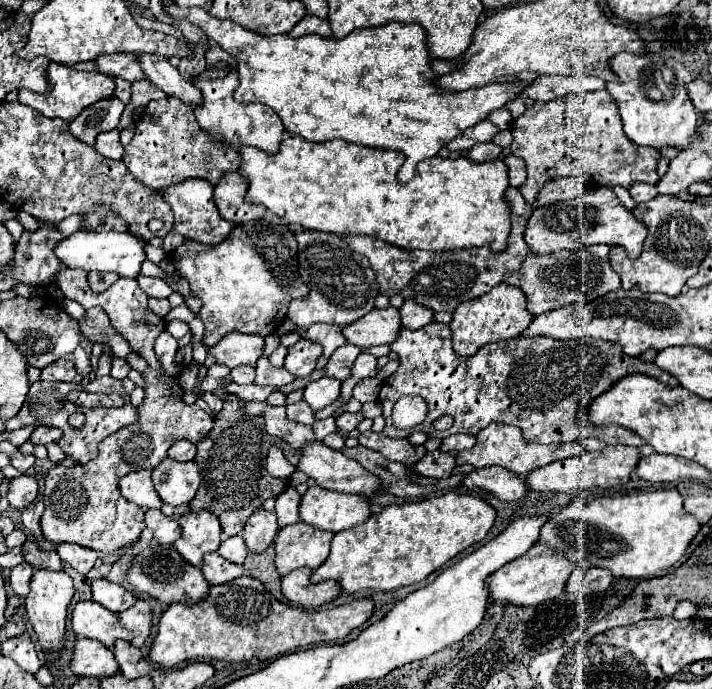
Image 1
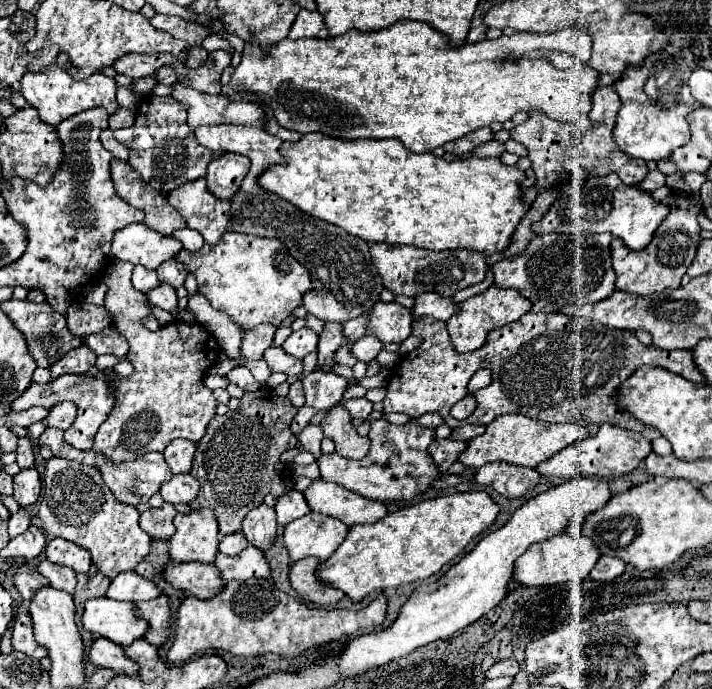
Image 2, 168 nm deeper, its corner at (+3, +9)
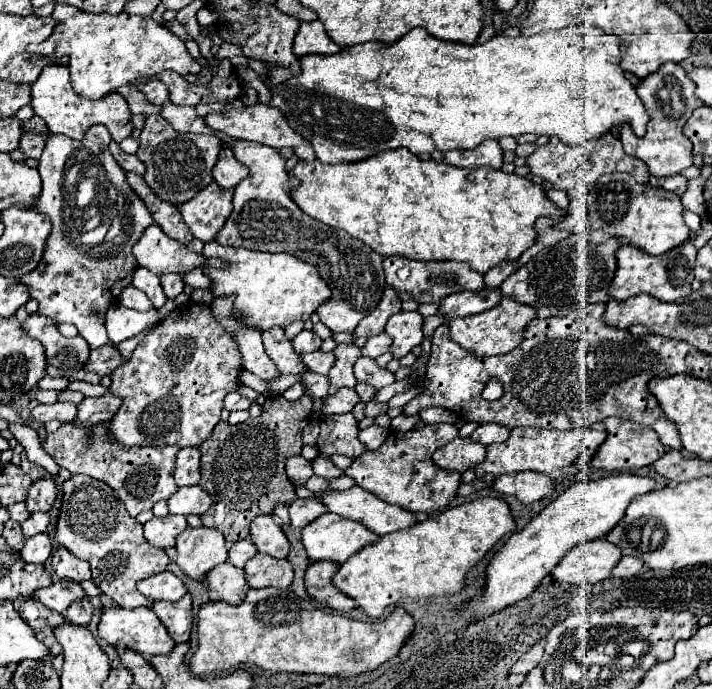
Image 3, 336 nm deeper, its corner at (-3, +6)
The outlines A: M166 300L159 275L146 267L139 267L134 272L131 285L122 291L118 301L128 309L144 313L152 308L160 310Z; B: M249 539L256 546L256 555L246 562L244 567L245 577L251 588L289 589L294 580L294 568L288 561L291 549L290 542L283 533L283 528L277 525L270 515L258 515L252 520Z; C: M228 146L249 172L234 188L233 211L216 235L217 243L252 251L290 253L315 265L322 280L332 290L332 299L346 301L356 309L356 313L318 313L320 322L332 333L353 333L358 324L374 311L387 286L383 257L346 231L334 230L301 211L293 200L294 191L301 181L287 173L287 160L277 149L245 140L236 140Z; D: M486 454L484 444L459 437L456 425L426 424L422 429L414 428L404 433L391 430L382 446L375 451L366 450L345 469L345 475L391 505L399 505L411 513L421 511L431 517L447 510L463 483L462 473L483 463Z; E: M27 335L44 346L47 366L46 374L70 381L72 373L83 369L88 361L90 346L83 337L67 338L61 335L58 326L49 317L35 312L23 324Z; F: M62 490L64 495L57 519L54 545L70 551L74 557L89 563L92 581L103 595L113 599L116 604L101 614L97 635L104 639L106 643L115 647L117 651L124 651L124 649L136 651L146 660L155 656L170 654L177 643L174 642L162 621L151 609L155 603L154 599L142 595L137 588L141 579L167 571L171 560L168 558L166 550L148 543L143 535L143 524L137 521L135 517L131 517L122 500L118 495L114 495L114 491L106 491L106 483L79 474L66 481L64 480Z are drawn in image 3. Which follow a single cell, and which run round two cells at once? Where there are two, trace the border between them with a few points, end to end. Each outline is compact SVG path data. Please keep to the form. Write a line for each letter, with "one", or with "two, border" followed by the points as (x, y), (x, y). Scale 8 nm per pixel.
A: two, border (131, 285), (141, 290), (153, 307)
B: two, border (257, 552), (276, 558), (286, 558)
C: one
D: two, border (458, 436), (442, 445), (431, 456), (431, 460), (446, 470), (455, 470), (461, 474)
E: one
F: two, border (116, 605), (125, 608), (143, 606), (150, 609)

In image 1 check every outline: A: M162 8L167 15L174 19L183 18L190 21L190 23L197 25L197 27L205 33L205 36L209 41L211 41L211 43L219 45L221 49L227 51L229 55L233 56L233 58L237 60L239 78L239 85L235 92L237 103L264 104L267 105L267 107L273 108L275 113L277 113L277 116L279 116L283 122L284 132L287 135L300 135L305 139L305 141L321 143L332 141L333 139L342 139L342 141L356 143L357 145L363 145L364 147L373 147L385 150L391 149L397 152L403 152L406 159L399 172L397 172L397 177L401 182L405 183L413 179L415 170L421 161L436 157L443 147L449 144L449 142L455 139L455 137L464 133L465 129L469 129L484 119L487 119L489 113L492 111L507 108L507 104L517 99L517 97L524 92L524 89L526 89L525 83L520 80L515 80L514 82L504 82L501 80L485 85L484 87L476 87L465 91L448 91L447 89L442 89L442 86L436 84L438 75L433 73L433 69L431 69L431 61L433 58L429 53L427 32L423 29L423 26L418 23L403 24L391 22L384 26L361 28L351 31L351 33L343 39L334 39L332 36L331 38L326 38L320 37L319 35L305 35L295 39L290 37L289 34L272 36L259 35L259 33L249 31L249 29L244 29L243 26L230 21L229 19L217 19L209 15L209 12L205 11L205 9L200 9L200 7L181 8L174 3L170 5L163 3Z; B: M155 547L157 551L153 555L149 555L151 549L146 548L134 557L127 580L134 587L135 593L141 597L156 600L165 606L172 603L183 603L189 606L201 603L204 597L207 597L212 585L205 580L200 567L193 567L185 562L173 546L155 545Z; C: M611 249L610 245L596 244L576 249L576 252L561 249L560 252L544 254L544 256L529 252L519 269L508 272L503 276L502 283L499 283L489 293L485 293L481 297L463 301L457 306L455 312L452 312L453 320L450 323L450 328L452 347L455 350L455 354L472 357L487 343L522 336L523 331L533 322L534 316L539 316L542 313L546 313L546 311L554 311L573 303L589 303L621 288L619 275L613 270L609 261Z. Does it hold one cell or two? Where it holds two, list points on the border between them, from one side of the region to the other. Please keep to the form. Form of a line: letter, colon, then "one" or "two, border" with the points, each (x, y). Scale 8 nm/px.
A: one
B: one
C: two, border (503, 282), (516, 286), (524, 294), (526, 308), (534, 315)

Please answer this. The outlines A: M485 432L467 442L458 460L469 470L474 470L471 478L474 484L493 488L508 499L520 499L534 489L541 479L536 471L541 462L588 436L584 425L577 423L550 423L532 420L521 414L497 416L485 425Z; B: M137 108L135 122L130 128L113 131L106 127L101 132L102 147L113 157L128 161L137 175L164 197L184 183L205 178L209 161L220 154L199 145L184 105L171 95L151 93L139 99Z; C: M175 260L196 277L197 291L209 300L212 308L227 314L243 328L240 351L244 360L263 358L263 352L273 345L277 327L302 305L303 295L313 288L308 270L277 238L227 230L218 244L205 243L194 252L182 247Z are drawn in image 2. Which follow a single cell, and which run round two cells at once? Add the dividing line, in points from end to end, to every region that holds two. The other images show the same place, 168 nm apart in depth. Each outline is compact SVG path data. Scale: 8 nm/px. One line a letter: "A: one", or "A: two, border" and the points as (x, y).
A: two, border (535, 468), (515, 465), (505, 461), (492, 461), (484, 463), (475, 469)
B: two, border (113, 131), (113, 135), (128, 150), (128, 160)
C: two, border (276, 327), (271, 323), (261, 323), (243, 331)

